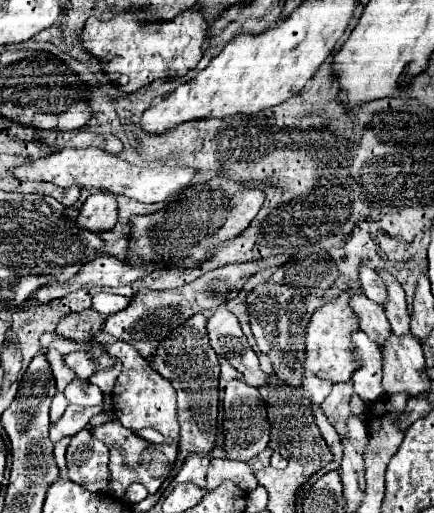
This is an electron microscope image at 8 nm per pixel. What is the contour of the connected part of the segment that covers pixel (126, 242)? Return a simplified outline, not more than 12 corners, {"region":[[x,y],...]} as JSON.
{"region":[[122,227],[104,231],[102,253],[124,255],[132,243]]}

